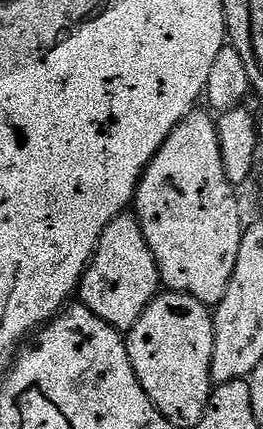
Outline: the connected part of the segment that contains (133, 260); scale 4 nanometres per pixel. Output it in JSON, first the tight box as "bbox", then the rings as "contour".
{"bbox":[78,213,160,333],"contour":[[[131,213],[117,216],[105,229],[95,256],[79,282],[78,302],[97,313],[101,321],[108,323],[116,331],[127,333],[160,291],[159,266],[138,219]]]}

